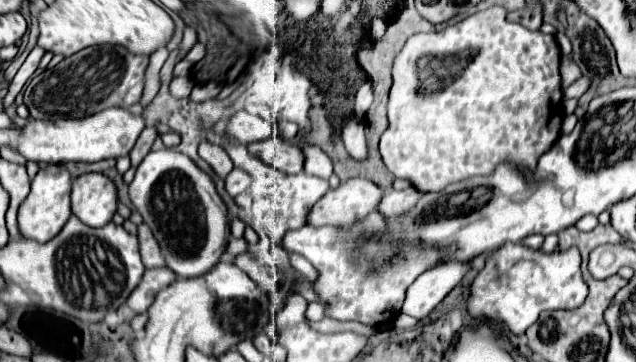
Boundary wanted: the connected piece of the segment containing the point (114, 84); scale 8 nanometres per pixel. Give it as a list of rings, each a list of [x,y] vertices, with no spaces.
[[[118,44],[90,46],[74,56],[64,58],[56,68],[44,70],[34,76],[24,90],[24,104],[34,120],[60,120],[60,118],[86,118],[104,108],[132,106],[140,102],[144,92],[144,74],[148,56],[128,52]]]

